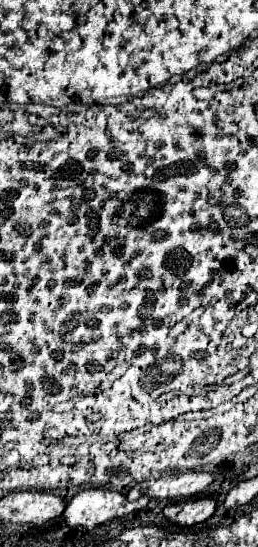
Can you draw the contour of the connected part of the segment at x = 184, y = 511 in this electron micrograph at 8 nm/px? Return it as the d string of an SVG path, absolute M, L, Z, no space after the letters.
M193 498L193 500L171 504L163 512L171 522L177 522L181 526L193 526L213 516L215 506L217 504L211 498Z

